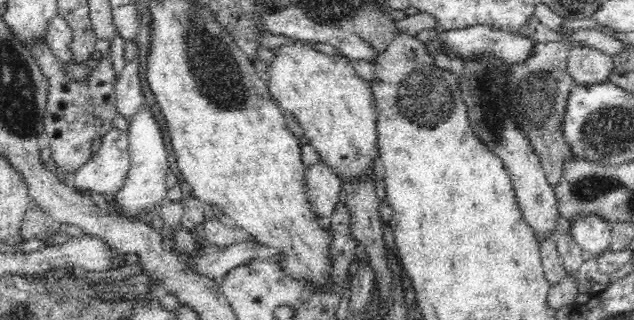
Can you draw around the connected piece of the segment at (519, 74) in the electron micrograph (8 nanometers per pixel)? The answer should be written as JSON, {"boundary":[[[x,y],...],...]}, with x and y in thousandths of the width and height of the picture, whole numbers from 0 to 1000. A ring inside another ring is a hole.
{"boundary":[[[886,125],[880,134],[852,131],[852,159],[845,159],[845,172],[833,178],[830,194],[823,191],[806,209],[809,350],[830,406],[842,475],[852,488],[852,516],[871,588],[883,572],[888,509],[904,488],[885,413],[891,328],[909,266],[905,247],[894,228],[894,184],[901,153],[902,141],[894,128],[891,134],[886,134]]]}

